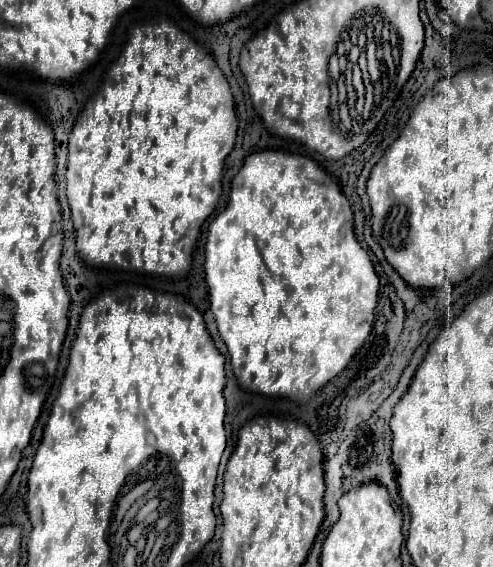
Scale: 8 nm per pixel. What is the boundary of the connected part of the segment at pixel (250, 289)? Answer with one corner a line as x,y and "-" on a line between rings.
281,149
259,150
245,158
243,168
233,178
231,194
227,208
211,222
209,236
205,244
205,280
209,286
209,302
211,312
215,314
217,330
221,340
225,342
231,356
231,370
241,388
259,392
265,396
287,396
291,400
307,402
323,384
327,384
333,376
337,376
353,358
353,354
363,346
365,338
371,332
375,322
375,304
379,292
379,278
369,260
369,254
361,248
353,232
353,212
347,198
337,184
337,180
327,174
319,164
300,154

